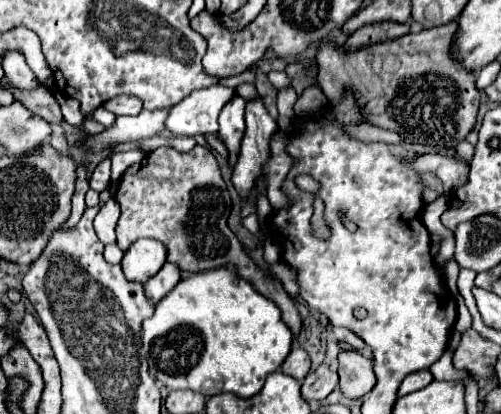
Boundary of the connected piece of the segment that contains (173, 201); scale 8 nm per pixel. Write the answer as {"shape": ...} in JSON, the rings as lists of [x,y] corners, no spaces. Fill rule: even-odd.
{"shape":[[[196,145],[186,153],[172,147],[158,147],[156,151],[148,153],[146,159],[126,169],[114,197],[122,209],[116,225],[118,245],[122,251],[128,251],[134,241],[150,237],[162,241],[168,247],[168,261],[188,273],[222,267],[232,261],[242,277],[246,277],[264,297],[278,305],[278,309],[282,311],[282,319],[292,329],[294,337],[300,335],[302,317],[292,297],[286,293],[282,281],[258,269],[236,235],[226,225],[232,203],[226,191],[226,183],[222,181],[216,157],[208,147]]]}

